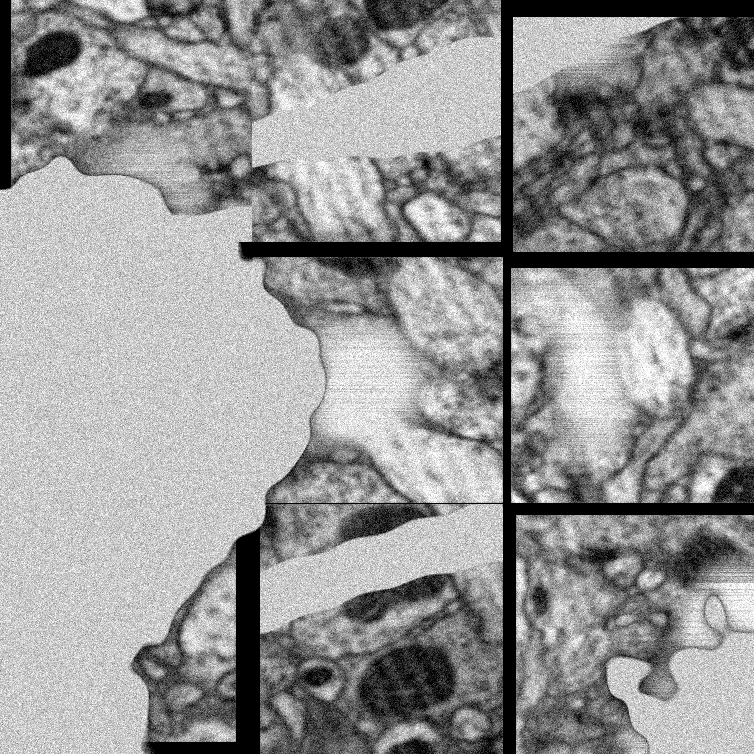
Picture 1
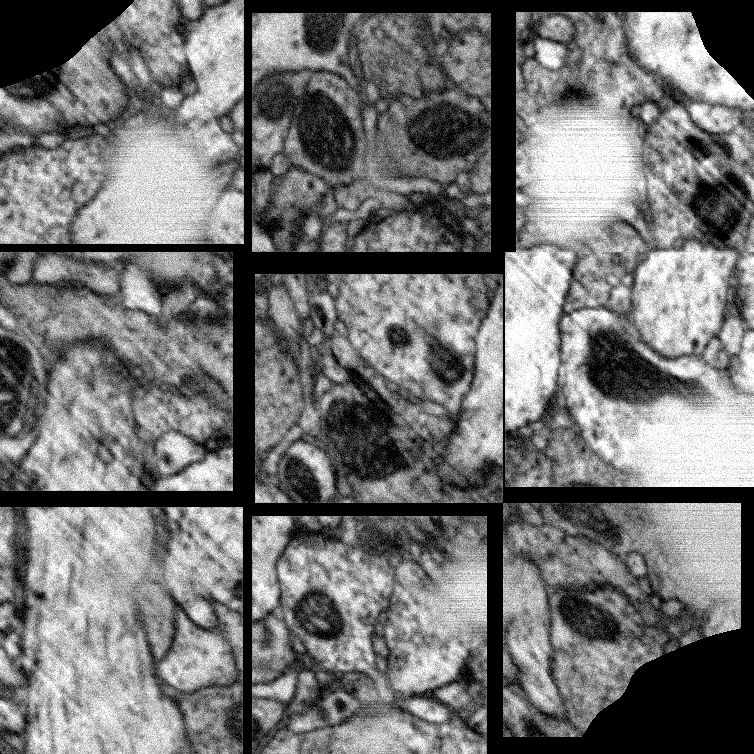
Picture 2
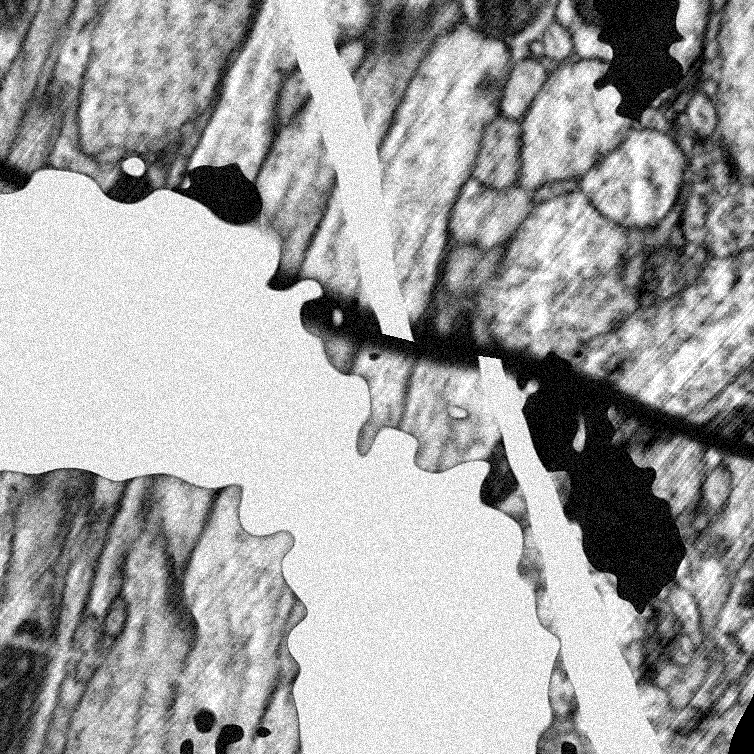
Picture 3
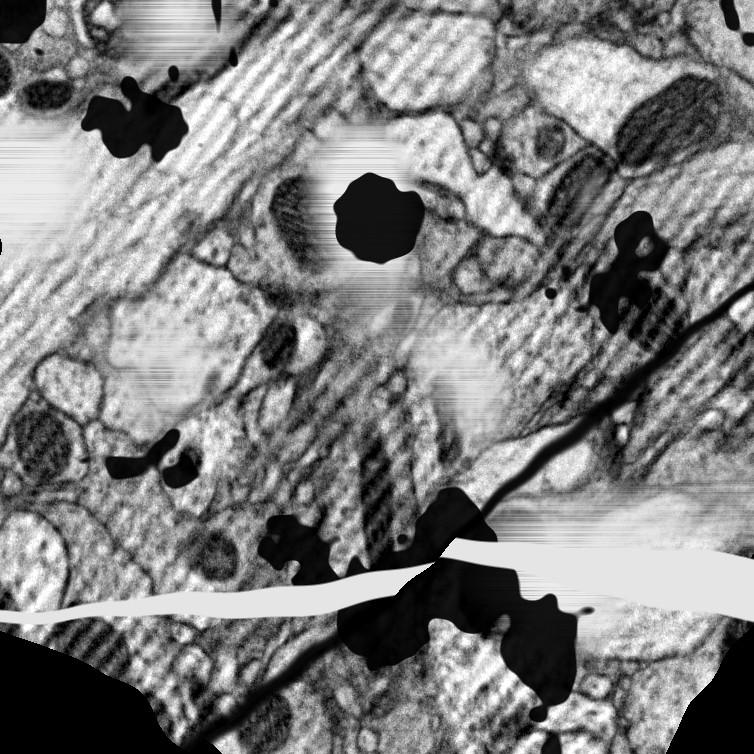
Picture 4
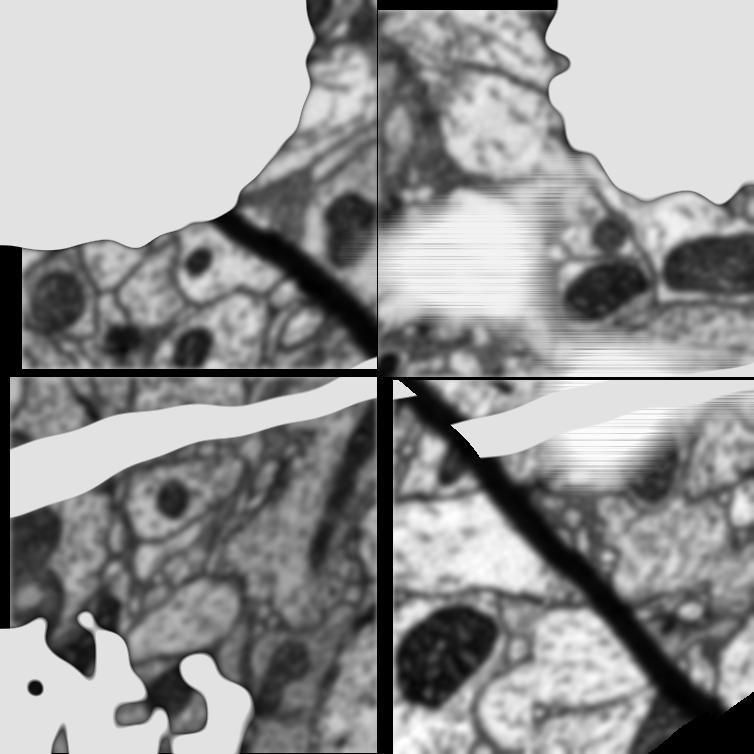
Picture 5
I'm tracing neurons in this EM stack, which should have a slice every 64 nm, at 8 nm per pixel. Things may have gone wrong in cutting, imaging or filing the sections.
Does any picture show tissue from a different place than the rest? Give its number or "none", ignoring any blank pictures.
3

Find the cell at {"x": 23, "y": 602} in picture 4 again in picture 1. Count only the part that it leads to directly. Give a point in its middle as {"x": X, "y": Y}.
{"x": 223, "y": 631}

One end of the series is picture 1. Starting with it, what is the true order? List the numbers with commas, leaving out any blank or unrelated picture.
1, 2, 5, 4

